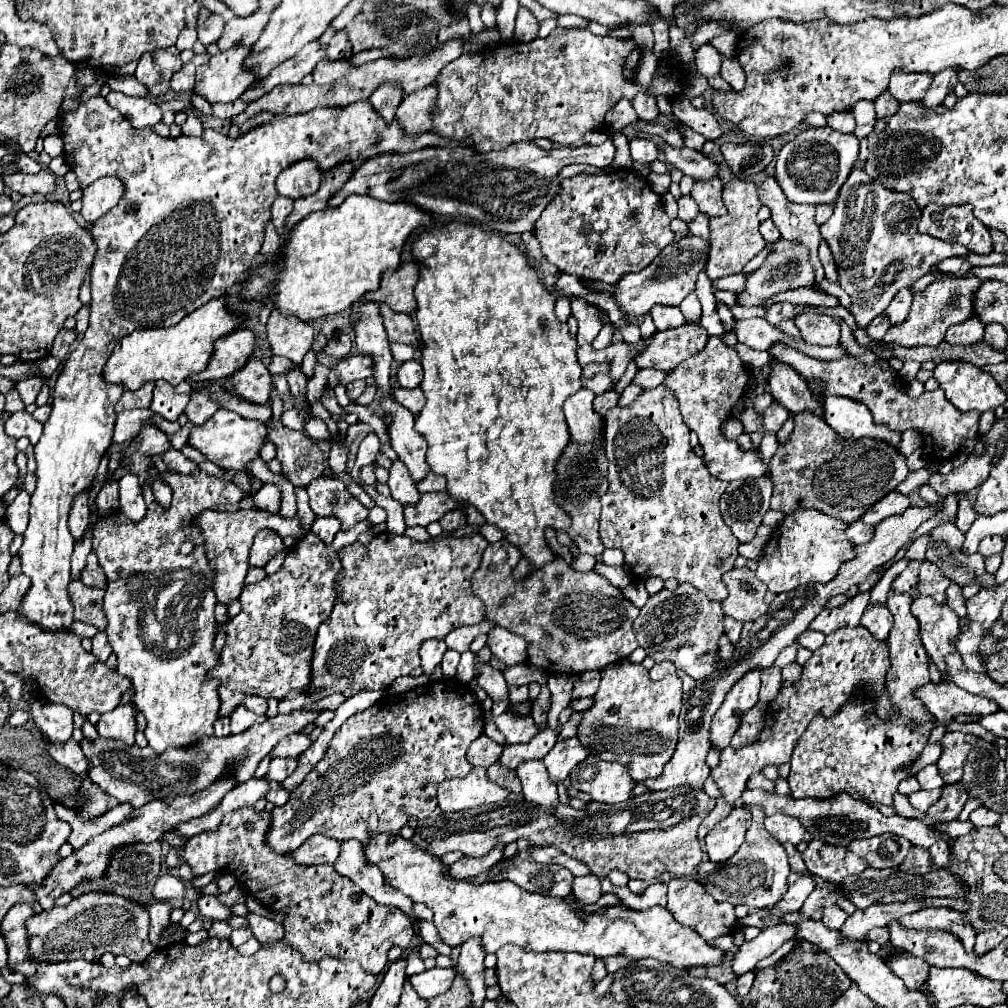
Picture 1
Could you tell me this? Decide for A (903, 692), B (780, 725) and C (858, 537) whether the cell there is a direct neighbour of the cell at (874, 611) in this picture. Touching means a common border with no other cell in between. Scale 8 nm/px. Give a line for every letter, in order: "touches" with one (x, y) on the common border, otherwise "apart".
A: touches (893, 620)
B: touches (872, 634)
C: apart

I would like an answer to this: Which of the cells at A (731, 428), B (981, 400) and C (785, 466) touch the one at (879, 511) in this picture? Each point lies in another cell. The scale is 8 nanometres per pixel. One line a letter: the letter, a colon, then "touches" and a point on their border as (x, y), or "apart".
A: apart
B: apart
C: touches (876, 502)

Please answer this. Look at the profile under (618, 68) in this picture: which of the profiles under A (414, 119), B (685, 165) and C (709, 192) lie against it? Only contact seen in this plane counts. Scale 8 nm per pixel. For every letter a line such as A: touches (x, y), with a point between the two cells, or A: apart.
A: touches (435, 106)
B: apart
C: apart

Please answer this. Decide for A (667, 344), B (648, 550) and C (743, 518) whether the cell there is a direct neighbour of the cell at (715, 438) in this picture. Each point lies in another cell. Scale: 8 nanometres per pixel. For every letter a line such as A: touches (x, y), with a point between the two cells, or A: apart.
A: touches (691, 356)
B: touches (678, 405)
C: touches (747, 477)

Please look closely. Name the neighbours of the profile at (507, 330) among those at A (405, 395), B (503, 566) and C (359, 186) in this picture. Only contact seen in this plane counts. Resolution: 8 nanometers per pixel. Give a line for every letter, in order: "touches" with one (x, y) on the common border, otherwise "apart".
A: touches (425, 399)
B: touches (521, 557)
C: touches (482, 226)

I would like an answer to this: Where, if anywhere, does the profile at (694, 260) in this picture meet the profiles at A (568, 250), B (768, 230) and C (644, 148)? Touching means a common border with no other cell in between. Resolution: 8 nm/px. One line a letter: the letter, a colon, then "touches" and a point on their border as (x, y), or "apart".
A: touches (647, 266)
B: apart
C: apart

